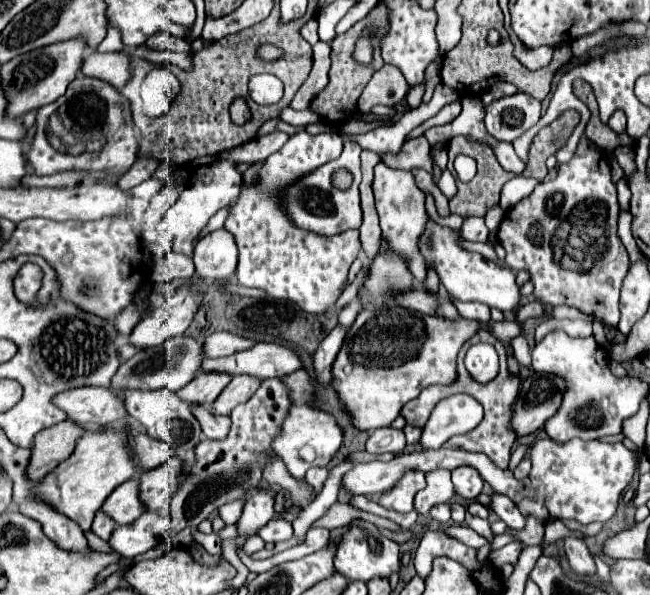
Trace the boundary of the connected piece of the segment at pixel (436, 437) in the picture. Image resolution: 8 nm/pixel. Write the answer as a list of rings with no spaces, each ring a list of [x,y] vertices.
[[[452,395],[436,405],[430,419],[422,427],[420,445],[424,449],[440,449],[452,435],[462,435],[482,421],[482,405],[470,395]]]

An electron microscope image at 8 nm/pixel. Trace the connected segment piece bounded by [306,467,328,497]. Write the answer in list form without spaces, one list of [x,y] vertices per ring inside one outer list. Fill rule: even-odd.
[[[312,467],[312,469],[308,469],[306,479],[308,479],[308,481],[312,481],[312,483],[314,483],[314,487],[316,487],[314,497],[320,493],[320,489],[322,489],[322,485],[324,485],[326,477],[328,477],[328,467]]]

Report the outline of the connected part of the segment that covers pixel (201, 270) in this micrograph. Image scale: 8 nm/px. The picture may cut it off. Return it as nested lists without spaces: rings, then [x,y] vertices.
[[[226,229],[212,231],[194,247],[194,265],[202,279],[230,279],[236,271],[236,257],[236,243]]]

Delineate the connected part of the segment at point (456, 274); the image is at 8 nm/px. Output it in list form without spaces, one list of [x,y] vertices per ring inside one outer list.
[[[428,219],[426,229],[420,237],[420,253],[424,255],[426,267],[434,267],[448,295],[458,301],[478,301],[488,307],[496,307],[500,311],[516,311],[520,303],[520,287],[514,281],[514,271],[508,267],[500,267],[494,261],[484,259],[480,253],[458,247],[462,243],[462,235],[450,227],[438,225]]]

